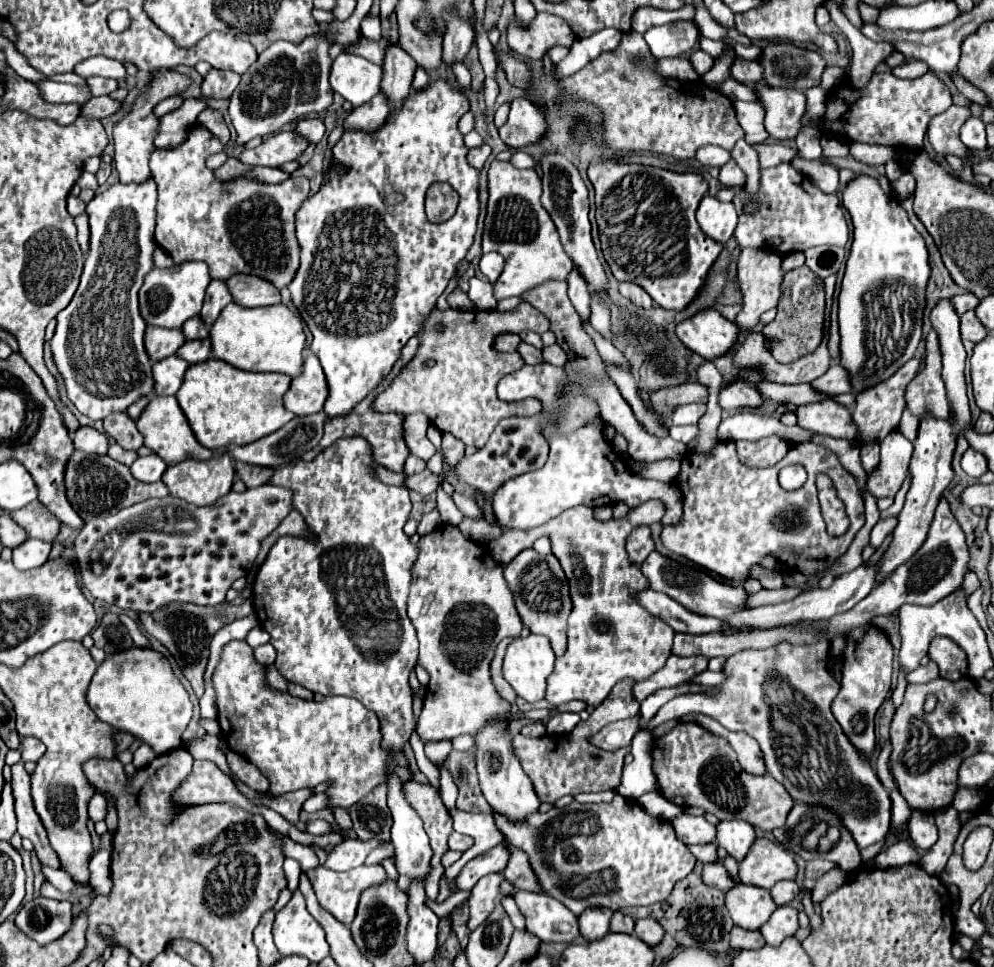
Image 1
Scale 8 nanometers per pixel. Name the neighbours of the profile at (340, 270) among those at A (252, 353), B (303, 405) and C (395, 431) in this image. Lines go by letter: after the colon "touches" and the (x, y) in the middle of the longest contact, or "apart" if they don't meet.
A: touches (300, 318)
B: touches (325, 379)
C: touches (353, 407)

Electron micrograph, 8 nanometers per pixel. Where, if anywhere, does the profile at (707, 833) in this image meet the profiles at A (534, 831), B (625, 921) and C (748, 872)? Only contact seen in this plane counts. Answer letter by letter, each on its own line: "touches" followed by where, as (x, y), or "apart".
A: touches (676, 834)
B: apart
C: apart

